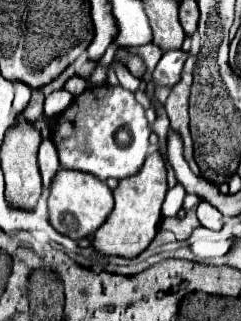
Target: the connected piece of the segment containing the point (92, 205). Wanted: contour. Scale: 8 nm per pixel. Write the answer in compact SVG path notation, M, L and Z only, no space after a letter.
M61 168L55 174L49 186L49 222L57 232L75 240L91 236L107 220L111 210L113 210L113 194L103 180L97 180L97 176L89 176L87 172L67 168Z

